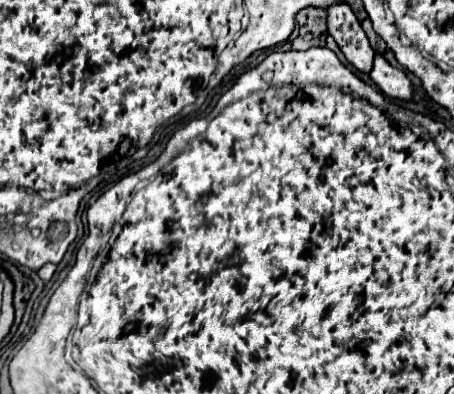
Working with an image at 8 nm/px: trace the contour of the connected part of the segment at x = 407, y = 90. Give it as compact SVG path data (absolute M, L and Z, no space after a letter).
M380 54L374 58L374 68L370 72L370 78L390 98L412 100L412 96L414 96L414 88L412 88L412 82L408 80L408 76L402 70L390 66L384 60L384 56L380 56Z

